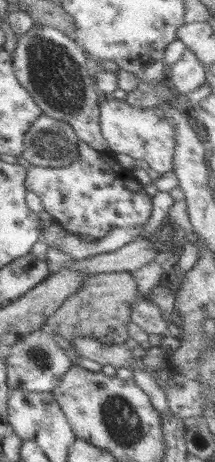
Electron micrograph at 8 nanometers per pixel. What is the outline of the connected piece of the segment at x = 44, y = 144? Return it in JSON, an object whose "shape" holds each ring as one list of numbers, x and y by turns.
{"shape":[[40,115,24,134,22,156,32,166,68,167,79,157,79,137,70,124]]}

